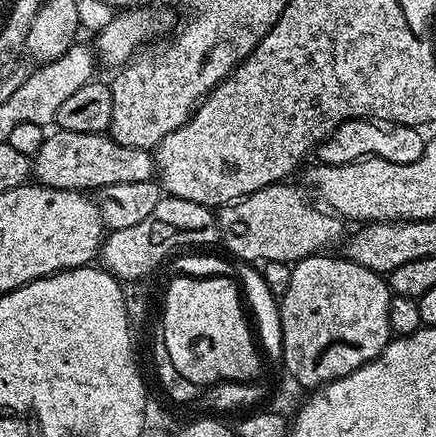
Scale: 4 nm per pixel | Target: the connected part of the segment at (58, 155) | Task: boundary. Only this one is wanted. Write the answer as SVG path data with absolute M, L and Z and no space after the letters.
M55 131L55 134L44 136L41 147L33 158L35 164L34 179L40 186L49 189L73 189L76 191L98 191L116 185L117 183L141 183L152 180L156 176L155 158L146 149L137 147L125 147L121 143L112 140L109 135L103 133L69 133Z

